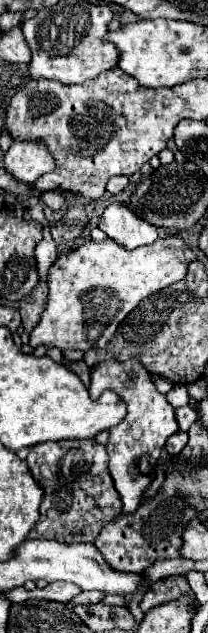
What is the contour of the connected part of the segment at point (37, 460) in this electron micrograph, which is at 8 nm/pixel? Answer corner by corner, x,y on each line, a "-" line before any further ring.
68,439
46,441
30,447
26,457
32,477
44,489
40,505
40,521
36,533
28,539
52,539
58,543
94,543
102,527
122,513
120,497
114,489
108,471
106,445
96,439

